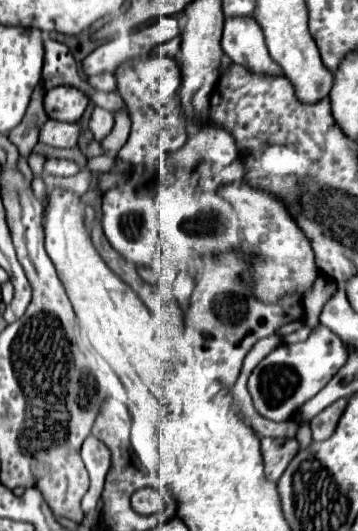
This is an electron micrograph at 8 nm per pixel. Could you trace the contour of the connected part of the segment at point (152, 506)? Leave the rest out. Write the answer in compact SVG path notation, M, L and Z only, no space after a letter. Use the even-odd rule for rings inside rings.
M142 488L132 494L132 508L138 514L154 514L162 510L162 506L164 506L162 496L154 488Z

